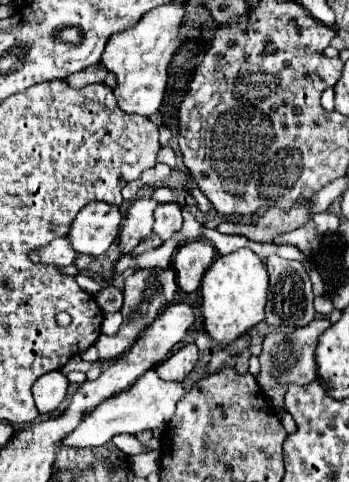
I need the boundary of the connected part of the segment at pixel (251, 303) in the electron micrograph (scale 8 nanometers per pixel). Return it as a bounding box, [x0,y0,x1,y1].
[201,249,267,345]

